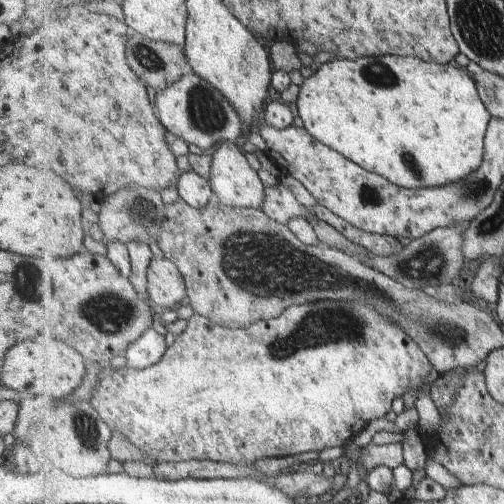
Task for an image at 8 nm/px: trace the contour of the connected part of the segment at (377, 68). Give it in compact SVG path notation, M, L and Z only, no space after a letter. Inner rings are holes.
M367 56L359 60L334 57L303 80L296 107L305 128L333 150L400 187L424 189L462 181L482 164L492 114L480 97L476 79L454 63L425 62L407 56Z

